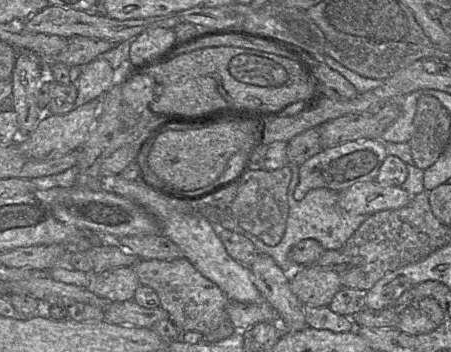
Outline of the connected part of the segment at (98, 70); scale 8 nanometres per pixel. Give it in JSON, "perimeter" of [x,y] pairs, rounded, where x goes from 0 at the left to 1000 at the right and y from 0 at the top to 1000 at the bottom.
{"perimeter":[[[213,165],[182,188],[166,233],[173,261],[166,304],[226,276],[257,224],[262,224],[259,202],[228,165]]]}

